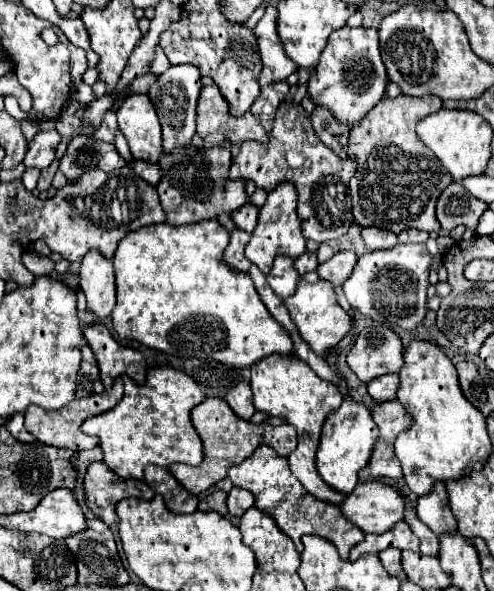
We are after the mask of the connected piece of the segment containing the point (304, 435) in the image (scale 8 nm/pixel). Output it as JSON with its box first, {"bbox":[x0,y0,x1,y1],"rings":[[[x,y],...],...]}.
{"bbox":[251,355,347,505],"rings":[[[267,355],[263,357],[263,361],[257,361],[251,367],[251,389],[257,411],[265,411],[271,417],[283,417],[297,429],[299,445],[287,459],[293,475],[301,481],[301,485],[321,501],[333,505],[343,503],[343,497],[347,495],[331,491],[331,487],[327,487],[327,483],[323,483],[323,479],[319,479],[319,473],[315,471],[315,451],[319,445],[321,427],[325,423],[325,417],[341,405],[343,395],[339,395],[339,391],[335,391],[331,383],[323,383],[323,379],[319,379],[315,371],[311,371],[311,367],[307,367],[297,355]]]}

